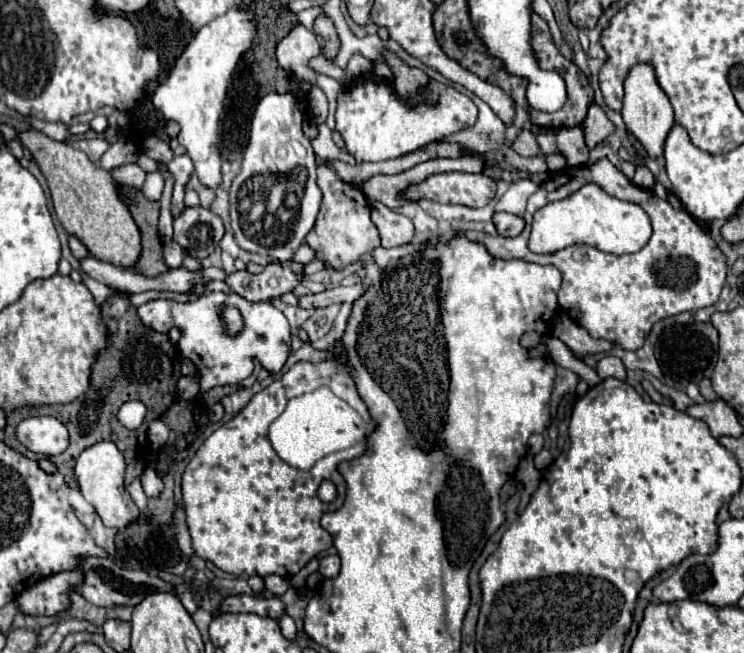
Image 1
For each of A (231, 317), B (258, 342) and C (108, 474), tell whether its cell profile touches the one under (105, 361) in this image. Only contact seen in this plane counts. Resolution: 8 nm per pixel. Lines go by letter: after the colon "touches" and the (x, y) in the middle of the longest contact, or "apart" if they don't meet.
A: apart
B: touches (147, 325)
C: touches (93, 444)

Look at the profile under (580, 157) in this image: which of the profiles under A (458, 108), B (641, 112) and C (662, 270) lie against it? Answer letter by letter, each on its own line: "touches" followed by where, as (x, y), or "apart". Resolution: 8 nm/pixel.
A: apart
B: apart
C: touches (577, 166)

